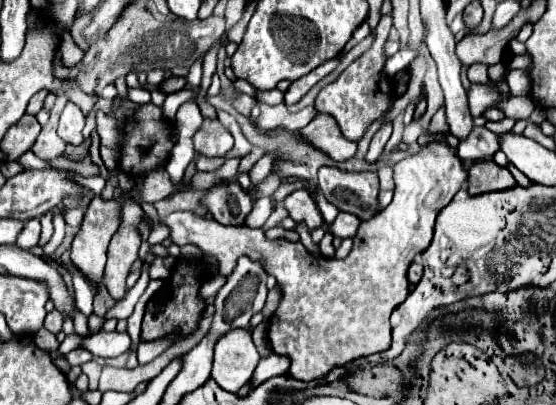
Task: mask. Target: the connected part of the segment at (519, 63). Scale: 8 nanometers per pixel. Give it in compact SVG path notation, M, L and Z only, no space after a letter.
M515 55L513 57L513 61L509 63L509 67L507 67L507 71L509 69L525 69L525 71L529 71L531 69L531 65L533 65L533 59L531 59L531 55Z

